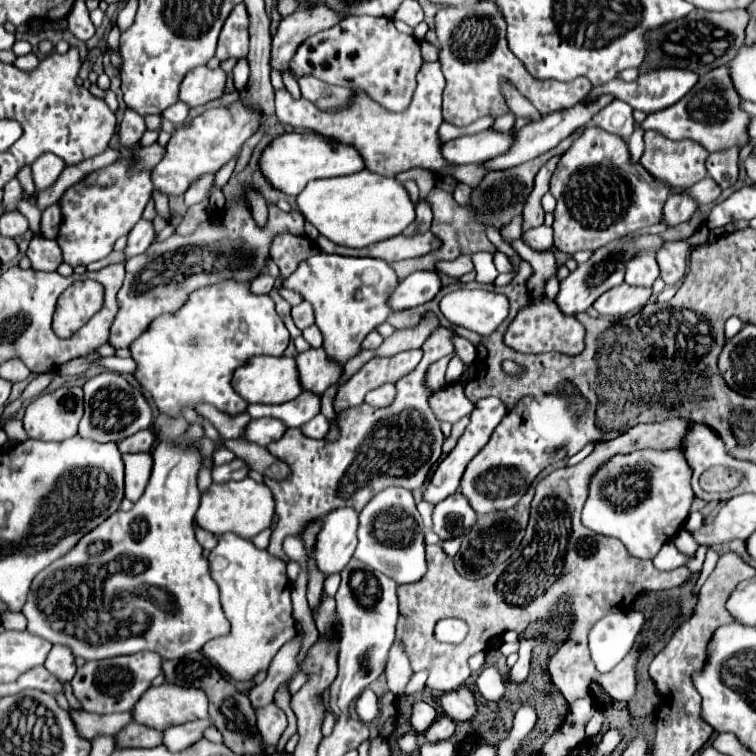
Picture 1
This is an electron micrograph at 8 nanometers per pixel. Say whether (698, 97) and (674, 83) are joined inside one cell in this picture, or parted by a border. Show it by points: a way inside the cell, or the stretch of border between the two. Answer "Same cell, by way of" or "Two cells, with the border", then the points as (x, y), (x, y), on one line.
Two cells, with the border (664, 109), (680, 102), (681, 98), (684, 98), (685, 94), (688, 94), (693, 89), (693, 86), (697, 85), (700, 76)

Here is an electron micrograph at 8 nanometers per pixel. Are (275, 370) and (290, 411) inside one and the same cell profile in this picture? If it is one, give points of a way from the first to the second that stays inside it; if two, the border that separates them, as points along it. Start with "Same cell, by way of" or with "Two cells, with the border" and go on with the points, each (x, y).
Two cells, with the border (248, 403), (274, 405), (282, 404), (294, 400), (295, 398), (297, 398), (297, 396), (300, 396), (304, 391)

